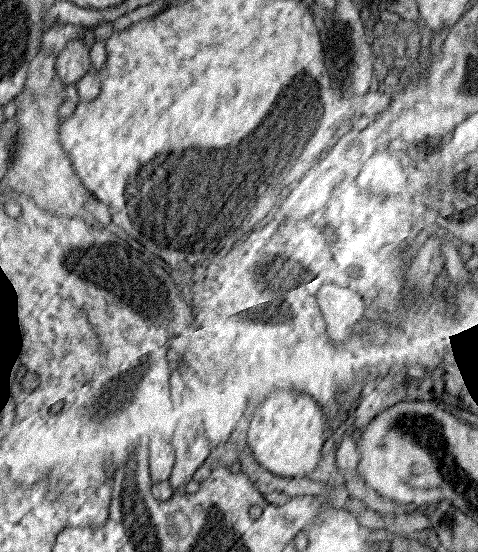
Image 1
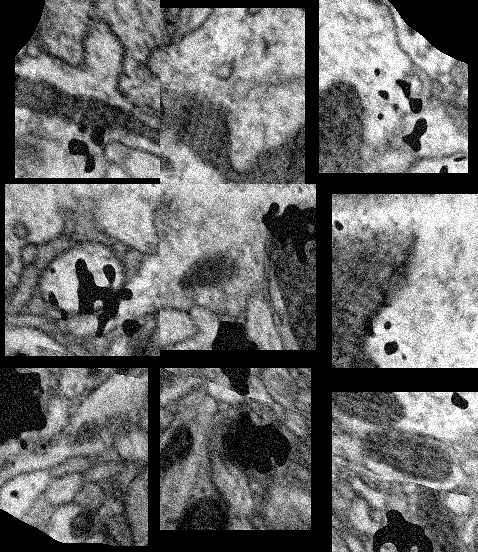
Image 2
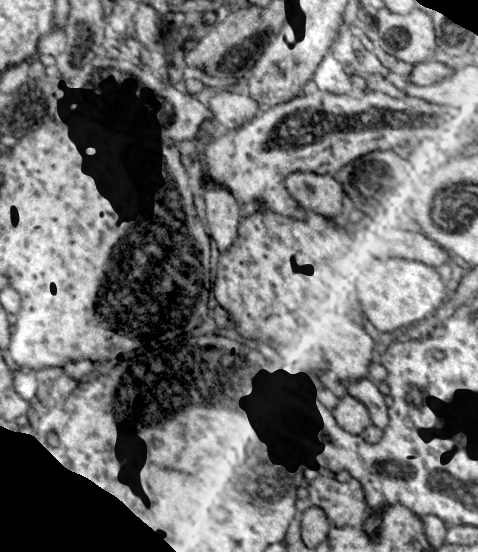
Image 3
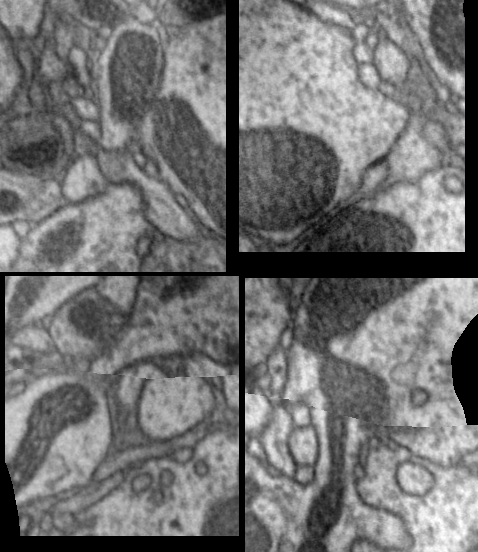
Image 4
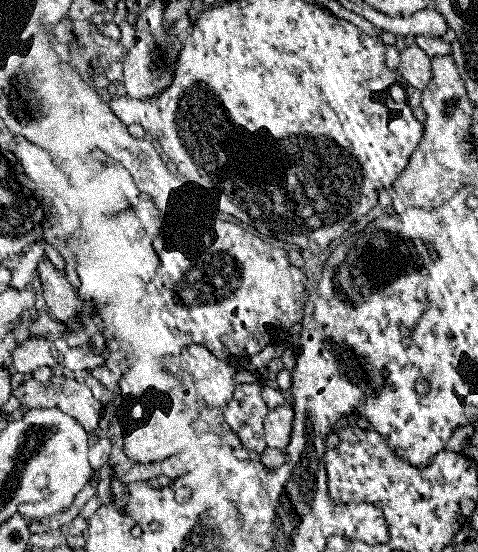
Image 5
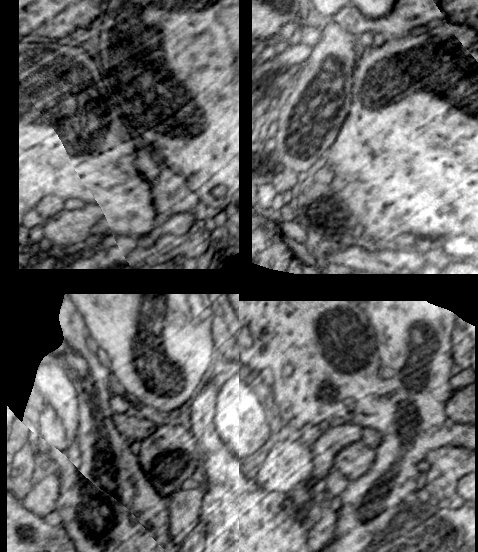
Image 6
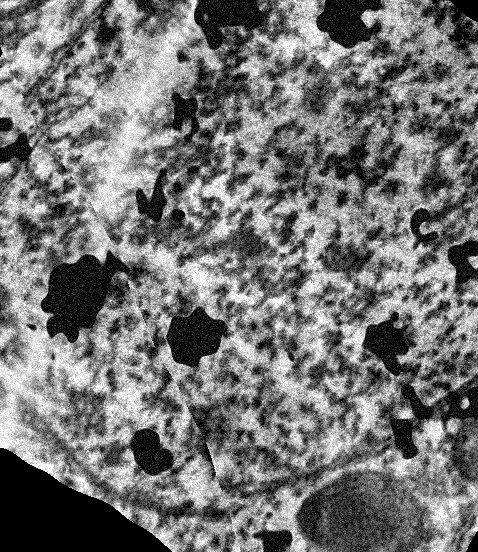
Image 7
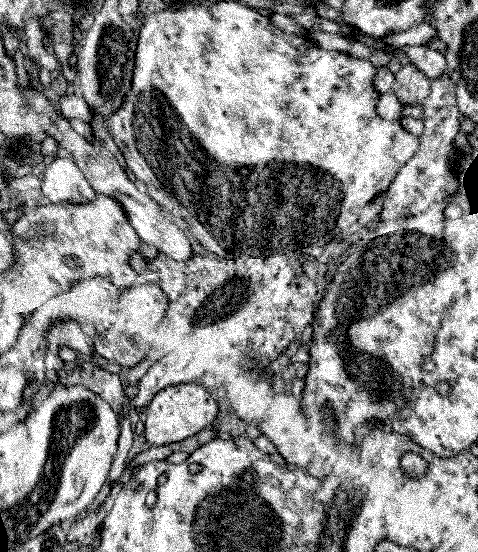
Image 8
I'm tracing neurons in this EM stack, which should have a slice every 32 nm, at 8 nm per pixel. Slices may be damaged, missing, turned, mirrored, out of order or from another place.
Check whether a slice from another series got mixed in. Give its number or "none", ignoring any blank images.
7

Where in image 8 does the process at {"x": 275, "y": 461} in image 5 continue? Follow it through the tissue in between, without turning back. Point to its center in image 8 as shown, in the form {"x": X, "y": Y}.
{"x": 319, "y": 468}

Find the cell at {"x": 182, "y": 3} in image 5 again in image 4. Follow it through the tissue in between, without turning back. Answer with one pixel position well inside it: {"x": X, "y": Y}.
{"x": 145, "y": 14}

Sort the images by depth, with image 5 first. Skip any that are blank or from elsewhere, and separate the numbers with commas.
5, 1, 8, 2, 4, 6, 3

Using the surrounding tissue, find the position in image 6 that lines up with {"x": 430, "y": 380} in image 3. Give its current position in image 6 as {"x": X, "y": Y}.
{"x": 313, "y": 377}

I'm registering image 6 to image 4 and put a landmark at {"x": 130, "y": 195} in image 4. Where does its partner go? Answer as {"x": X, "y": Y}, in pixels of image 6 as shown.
{"x": 374, "y": 4}

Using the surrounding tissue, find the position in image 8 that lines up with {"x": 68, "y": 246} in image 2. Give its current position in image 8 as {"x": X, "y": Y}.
{"x": 204, "y": 431}

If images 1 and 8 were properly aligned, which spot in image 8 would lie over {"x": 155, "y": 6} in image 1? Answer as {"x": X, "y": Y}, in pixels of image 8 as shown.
{"x": 319, "y": 34}

